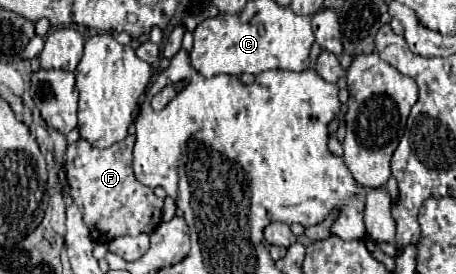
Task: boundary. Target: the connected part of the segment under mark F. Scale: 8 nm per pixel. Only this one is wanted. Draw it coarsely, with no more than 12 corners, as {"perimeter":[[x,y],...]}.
{"perimeter":[[127,135],[67,145],[65,173],[95,243],[151,233],[163,199],[133,175]]}

